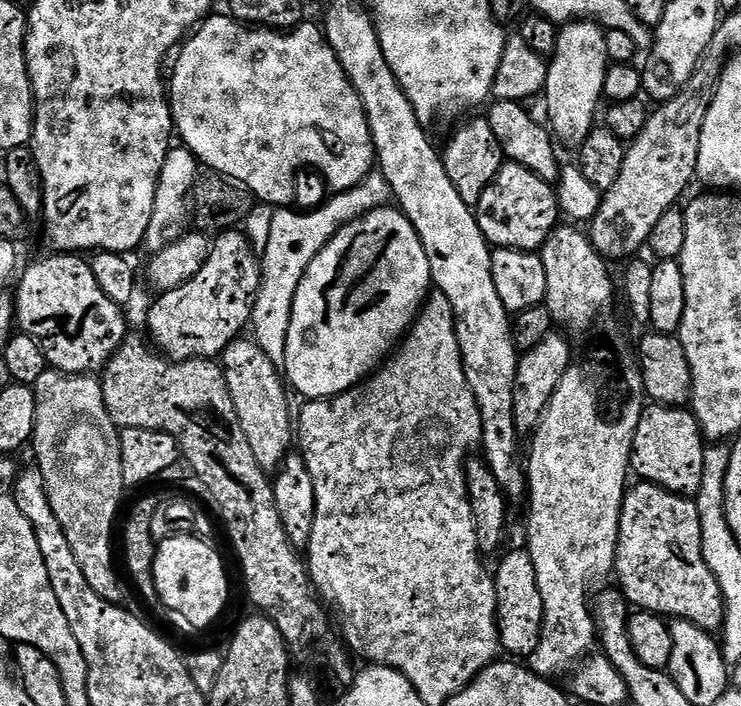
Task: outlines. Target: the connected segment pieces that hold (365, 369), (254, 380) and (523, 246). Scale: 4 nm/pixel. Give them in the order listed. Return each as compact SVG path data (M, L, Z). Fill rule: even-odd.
M385 206L342 226L314 262L310 262L298 294L294 294L290 338L282 369L287 383L308 400L329 400L357 387L389 359L393 349L408 335L432 287L426 250L399 207Z
M237 338L229 348L222 353L222 367L226 384L230 390L230 398L234 398L234 410L238 414L238 422L246 434L246 442L250 442L250 451L258 466L266 473L275 473L280 463L287 458L294 448L294 408L288 405L288 392L285 377L281 369L267 357L266 351L256 343L255 339Z
M511 162L505 163L486 194L482 194L475 204L474 211L478 226L493 249L517 248L523 252L539 253L546 238L550 238L562 220L556 188L538 178L538 174Z

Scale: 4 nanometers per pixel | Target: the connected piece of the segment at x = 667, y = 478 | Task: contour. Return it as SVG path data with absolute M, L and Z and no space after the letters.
M649 403L640 413L638 430L634 430L631 471L641 481L656 484L667 492L694 498L702 486L702 466L706 441L696 415L687 407L668 408L665 404Z

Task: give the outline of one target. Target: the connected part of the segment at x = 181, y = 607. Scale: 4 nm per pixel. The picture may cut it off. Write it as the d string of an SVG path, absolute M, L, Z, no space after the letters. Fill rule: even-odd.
M172 536L169 540L159 541L156 550L156 561L154 562L154 582L156 583L156 589L160 595L160 604L163 607L168 607L170 611L177 612L186 623L192 628L208 628L220 615L224 612L224 607L228 604L228 572L224 569L224 560L218 553L212 549L213 545L207 540L199 540L197 536Z

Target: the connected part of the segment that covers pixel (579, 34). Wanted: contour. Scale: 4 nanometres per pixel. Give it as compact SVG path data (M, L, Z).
M591 20L565 24L558 34L556 53L547 61L548 73L542 91L542 99L548 103L547 123L553 137L572 150L579 150L582 142L586 142L598 120L596 107L604 100L604 83L610 67L604 33L605 29Z

